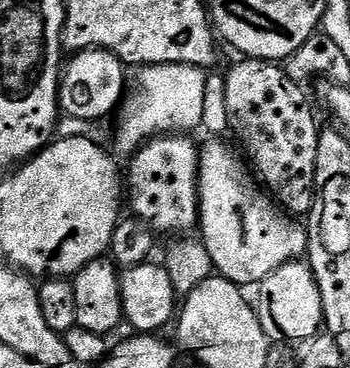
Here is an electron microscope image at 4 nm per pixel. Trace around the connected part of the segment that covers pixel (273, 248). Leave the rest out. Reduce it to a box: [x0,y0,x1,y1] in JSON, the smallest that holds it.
[197,142,307,288]

